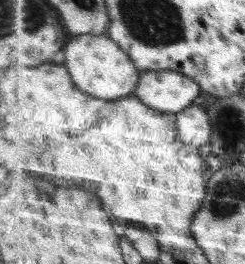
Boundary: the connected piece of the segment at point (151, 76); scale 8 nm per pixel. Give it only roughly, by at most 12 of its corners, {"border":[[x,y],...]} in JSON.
{"border":[[178,71],[143,73],[134,94],[164,113],[190,109],[203,87]]}

